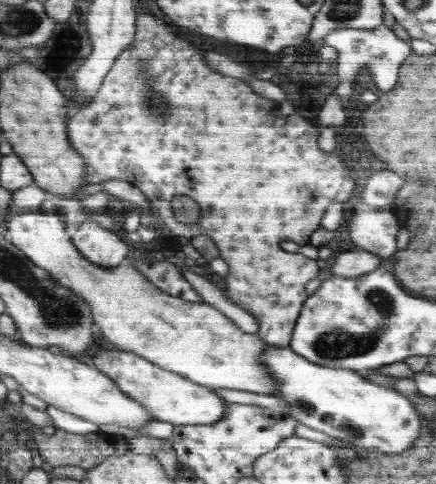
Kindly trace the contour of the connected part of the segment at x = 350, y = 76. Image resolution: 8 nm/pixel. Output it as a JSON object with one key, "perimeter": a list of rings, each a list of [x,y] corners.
{"perimeter":[[[384,25],[375,27],[375,29],[352,29],[351,27],[335,29],[323,41],[325,41],[324,45],[338,51],[338,59],[334,63],[332,72],[338,76],[339,81],[333,93],[341,97],[351,96],[354,85],[359,83],[357,75],[363,71],[367,77],[371,77],[381,91],[393,89],[393,83],[398,79],[401,64],[412,54],[410,41],[398,38],[391,28]]]}

